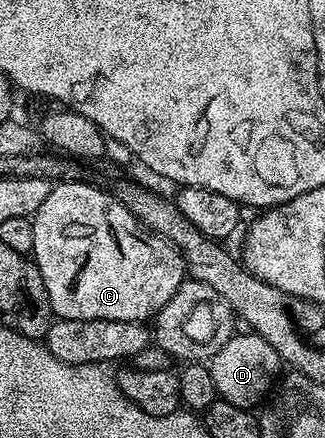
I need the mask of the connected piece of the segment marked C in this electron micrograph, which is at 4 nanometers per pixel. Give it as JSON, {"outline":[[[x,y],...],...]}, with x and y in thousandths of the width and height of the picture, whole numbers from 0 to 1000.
{"outline":[[[262,411],[234,416],[178,413],[154,432],[145,457],[132,457],[132,466],[120,466],[120,475],[111,489],[98,491],[95,505],[105,521],[105,562],[95,587],[132,630],[132,648],[145,658],[151,692],[175,726],[203,726],[206,731],[391,731],[394,735],[455,737],[462,731],[480,728],[483,715],[508,701],[514,685],[526,685],[526,676],[538,676],[538,667],[575,642],[569,598],[557,589],[554,573],[529,555],[471,532],[468,525],[446,523],[422,505],[418,493],[332,432],[323,436],[308,434],[298,425],[271,425]]]}

